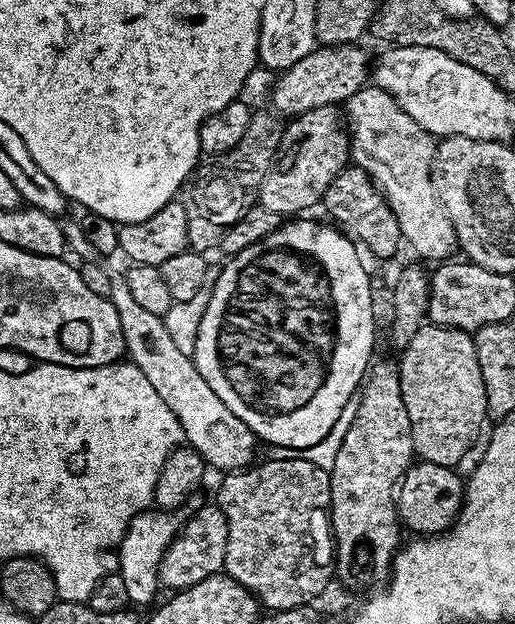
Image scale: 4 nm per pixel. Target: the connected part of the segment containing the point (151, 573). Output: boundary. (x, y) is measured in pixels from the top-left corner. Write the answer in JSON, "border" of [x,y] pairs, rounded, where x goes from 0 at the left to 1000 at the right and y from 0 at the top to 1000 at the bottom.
{"border":[[[287,816],[258,829],[249,841],[241,864],[229,873],[227,902],[229,918],[245,936],[249,960],[256,971],[278,973],[303,965],[305,944],[309,946],[313,938],[305,910],[313,905],[315,889],[324,877],[357,841],[359,829],[350,822],[346,817]]]}

